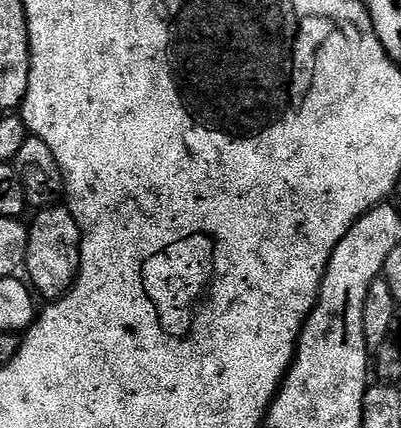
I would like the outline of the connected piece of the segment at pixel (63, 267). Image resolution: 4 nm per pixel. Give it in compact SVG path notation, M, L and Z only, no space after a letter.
M50 205L43 208L34 219L30 221L27 228L26 237L26 255L23 259L24 271L27 271L27 280L33 287L33 290L46 301L61 299L62 296L73 287L74 280L77 279L79 269L79 244L81 235L78 226L75 223L74 215L71 214L68 207L64 205Z

